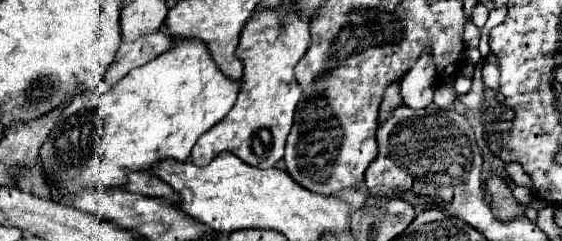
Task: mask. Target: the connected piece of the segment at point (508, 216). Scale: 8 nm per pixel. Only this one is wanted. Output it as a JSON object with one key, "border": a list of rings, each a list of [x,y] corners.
{"border":[[[492,176],[488,180],[488,188],[486,194],[490,196],[490,204],[492,204],[492,212],[500,218],[500,220],[512,220],[516,216],[524,214],[524,206],[520,206],[514,198],[512,198],[512,190],[508,188],[508,184],[500,178],[500,176]]]}

